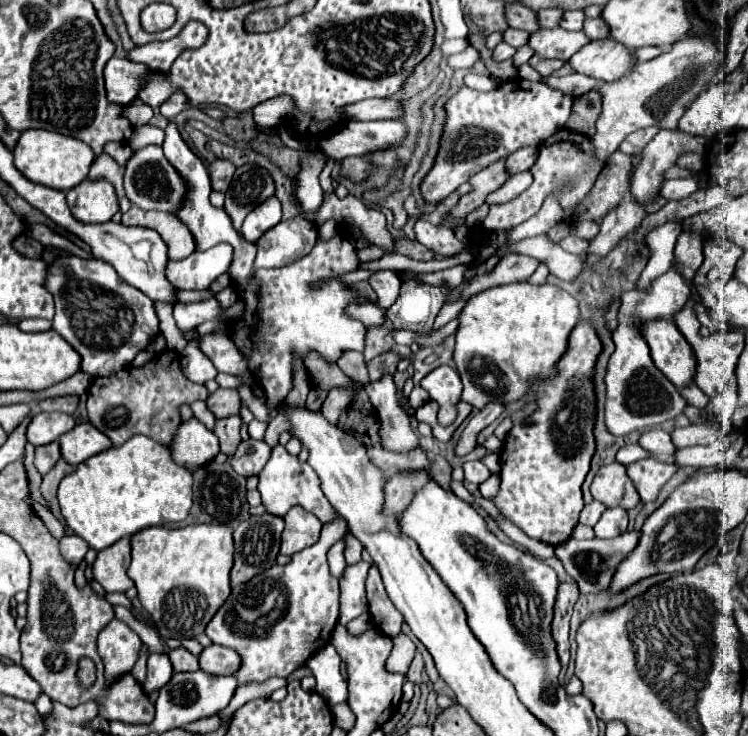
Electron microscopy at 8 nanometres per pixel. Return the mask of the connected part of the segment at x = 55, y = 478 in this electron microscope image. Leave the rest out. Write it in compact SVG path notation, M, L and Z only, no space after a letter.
M59 459L57 465L43 477L43 483L41 483L41 493L43 493L43 497L45 497L47 501L55 499L55 495L57 495L57 487L59 487L61 479L63 479L65 475L73 473L73 471L75 471L73 465L69 465L65 459Z

